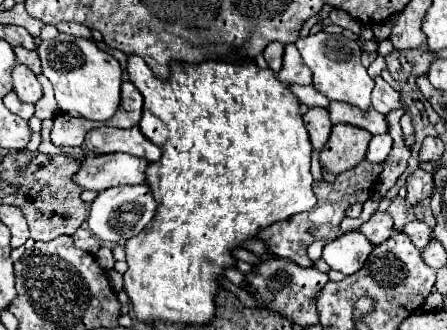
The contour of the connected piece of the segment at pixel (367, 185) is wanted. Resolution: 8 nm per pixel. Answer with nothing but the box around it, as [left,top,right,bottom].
[258,160,382,266]

